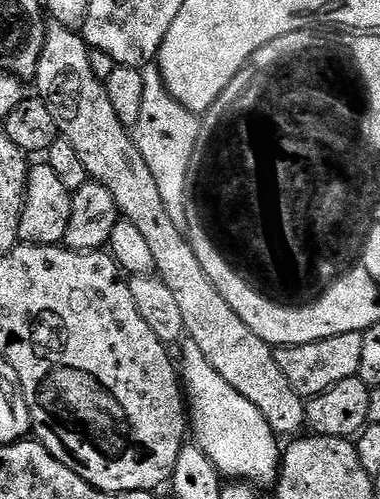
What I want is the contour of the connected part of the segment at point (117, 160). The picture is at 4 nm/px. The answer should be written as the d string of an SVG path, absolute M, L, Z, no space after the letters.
M56 23L50 24L45 31L43 55L39 59L35 78L36 96L40 97L43 103L47 103L47 111L51 111L51 116L55 119L58 134L65 137L67 143L71 143L71 147L75 147L83 167L87 167L89 180L103 183L103 187L111 191L118 214L124 220L130 221L143 235L143 240L148 243L151 255L155 259L156 276L160 277L163 283L167 283L167 288L177 301L183 315L188 340L199 346L199 351L203 351L207 363L211 363L211 367L215 367L215 371L219 371L219 375L223 375L223 379L227 379L227 383L231 383L231 387L235 387L235 391L239 391L243 399L250 401L254 407L259 407L263 419L267 419L274 433L285 439L300 434L306 428L305 401L297 394L295 387L287 383L287 375L283 375L279 363L275 363L274 346L259 339L259 335L255 335L255 331L251 331L251 327L247 327L247 323L243 323L243 319L239 319L239 315L231 311L231 303L227 303L227 299L219 295L215 283L207 279L207 271L203 271L199 259L195 259L195 251L182 226L177 225L175 219L171 219L171 215L167 215L167 207L163 207L159 187L151 176L143 155L139 155L139 147L133 142L132 132L119 123L119 115L115 115L111 99L107 99L104 80L97 78L91 69L89 50L84 36L78 30L68 29Z

